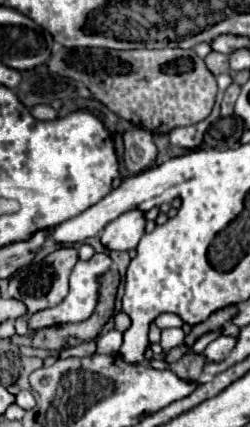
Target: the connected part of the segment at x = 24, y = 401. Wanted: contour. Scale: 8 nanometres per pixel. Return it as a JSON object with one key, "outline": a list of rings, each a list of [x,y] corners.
{"outline":[[[20,390],[20,392],[16,394],[16,404],[18,404],[20,408],[24,408],[24,410],[30,410],[30,408],[34,408],[36,398],[32,396],[30,390]]]}

